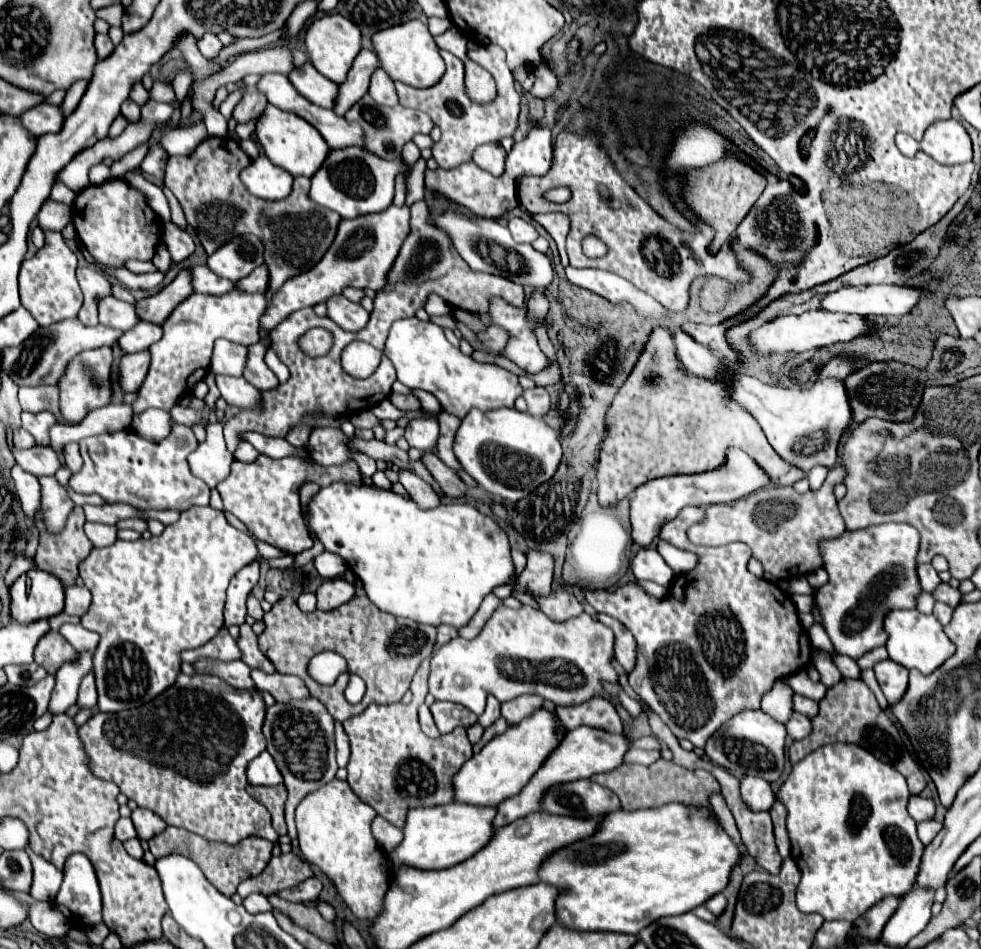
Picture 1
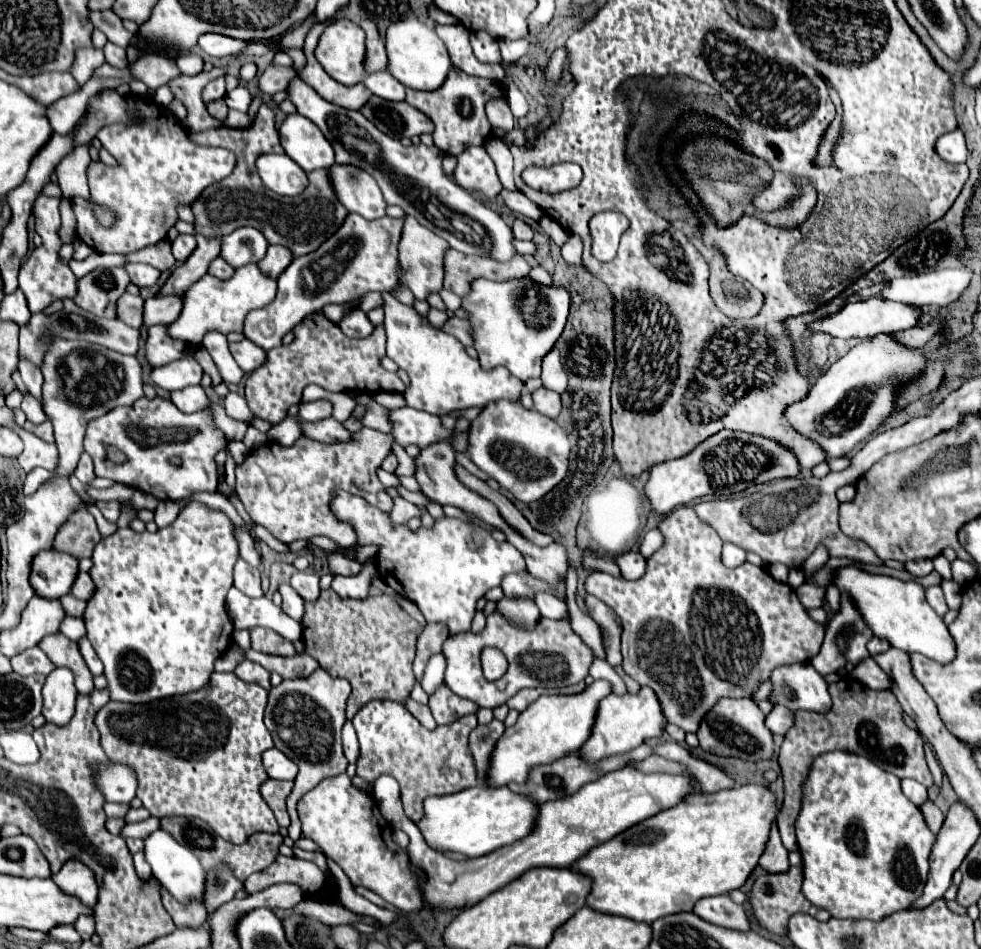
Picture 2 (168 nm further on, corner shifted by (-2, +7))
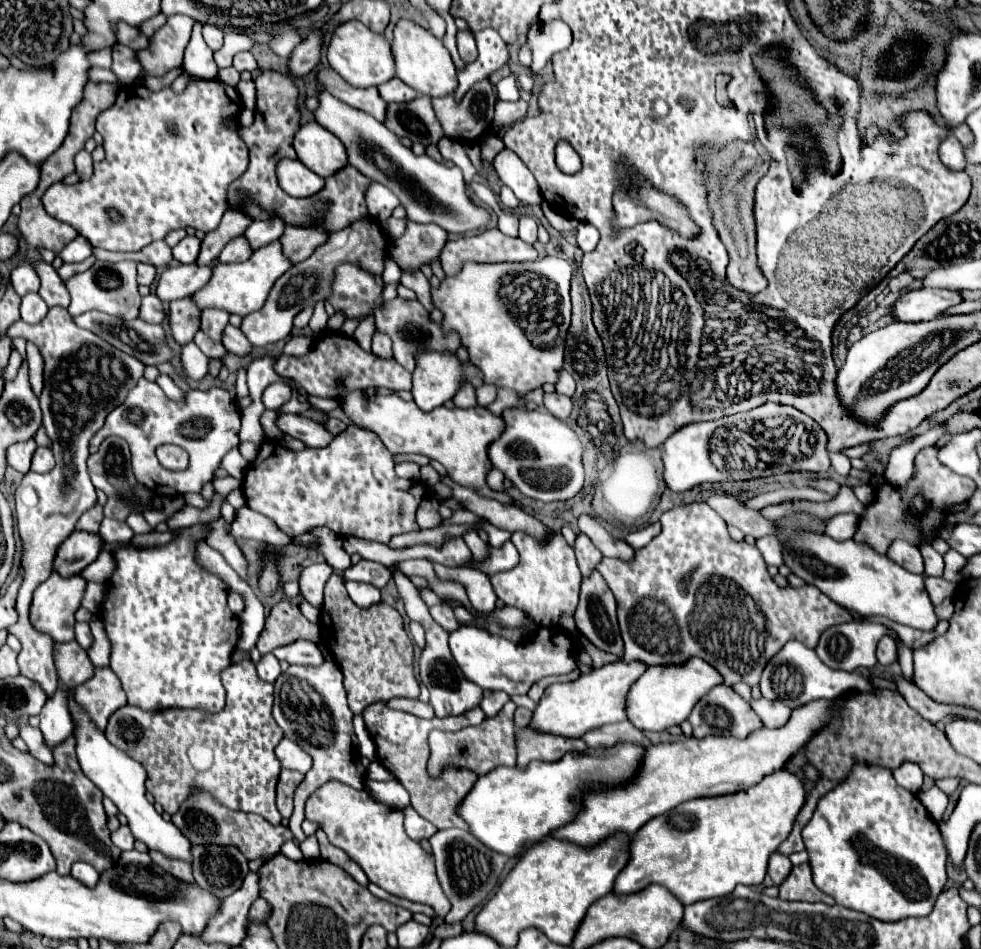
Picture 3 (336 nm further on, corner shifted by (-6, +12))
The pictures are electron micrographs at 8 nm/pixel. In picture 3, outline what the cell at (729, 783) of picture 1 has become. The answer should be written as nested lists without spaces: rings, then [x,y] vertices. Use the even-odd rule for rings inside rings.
[[[775,852],[773,856],[771,856],[771,860],[769,860],[769,876],[771,876],[771,880],[773,880],[773,884],[775,886],[779,886],[787,876],[789,876],[789,872],[791,872],[791,862],[789,862],[789,858],[787,856],[783,856],[783,854],[779,854],[779,852]]]

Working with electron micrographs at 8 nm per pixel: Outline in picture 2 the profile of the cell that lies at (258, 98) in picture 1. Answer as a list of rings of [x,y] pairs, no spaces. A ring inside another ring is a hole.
[[[267,67],[265,73],[259,77],[259,93],[261,95],[275,95],[277,91],[283,91],[287,83],[295,77],[295,69],[285,67]]]

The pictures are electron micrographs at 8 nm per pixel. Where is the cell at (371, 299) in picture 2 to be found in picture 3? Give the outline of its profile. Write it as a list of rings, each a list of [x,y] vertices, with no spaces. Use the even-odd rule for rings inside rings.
[[[393,298],[387,300],[385,306],[381,308],[381,312],[377,312],[375,316],[375,330],[387,334],[393,342],[393,352],[395,352],[395,360],[409,372],[415,370],[415,356],[421,352],[443,352],[445,348],[459,348],[459,336],[443,336],[443,332],[439,330],[439,324],[433,324],[429,320],[427,310],[421,306],[421,302],[417,300],[403,300],[403,298]]]

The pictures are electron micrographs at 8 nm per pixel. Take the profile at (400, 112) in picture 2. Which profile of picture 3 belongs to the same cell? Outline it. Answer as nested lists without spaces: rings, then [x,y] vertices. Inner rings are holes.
[[[419,96],[405,104],[389,104],[385,126],[395,132],[399,138],[407,136],[413,142],[437,144],[445,132],[433,112],[431,98]]]

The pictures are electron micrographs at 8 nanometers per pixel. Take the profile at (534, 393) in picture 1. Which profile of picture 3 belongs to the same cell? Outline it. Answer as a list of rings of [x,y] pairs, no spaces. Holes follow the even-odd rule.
[[[557,392],[545,394],[545,408],[553,416],[557,416],[559,420],[567,420],[569,414],[571,414],[571,408],[573,408],[573,400],[563,396],[563,394],[557,394]]]

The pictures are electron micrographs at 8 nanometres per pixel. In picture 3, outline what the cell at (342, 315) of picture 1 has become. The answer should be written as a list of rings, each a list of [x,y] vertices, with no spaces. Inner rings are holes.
[[[375,332],[375,336],[373,336],[373,348],[371,348],[371,350],[373,350],[375,356],[379,356],[379,358],[383,358],[383,360],[393,358],[391,340],[387,340],[387,336],[381,334],[381,332]]]

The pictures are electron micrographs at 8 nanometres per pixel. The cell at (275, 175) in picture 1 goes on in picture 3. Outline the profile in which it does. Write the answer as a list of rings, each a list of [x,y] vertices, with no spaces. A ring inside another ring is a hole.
[[[281,160],[277,164],[277,176],[279,176],[279,186],[295,196],[295,198],[307,198],[313,196],[315,192],[323,190],[325,180],[305,168],[299,160]]]

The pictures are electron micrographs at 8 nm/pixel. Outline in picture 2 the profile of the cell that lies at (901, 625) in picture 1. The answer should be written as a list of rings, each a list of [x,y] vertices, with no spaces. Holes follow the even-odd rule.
[[[843,567],[837,571],[835,583],[841,591],[849,591],[867,625],[879,639],[889,641],[891,647],[907,653],[921,653],[943,665],[955,659],[955,641],[943,619],[935,613],[935,609],[931,609],[931,605],[927,605],[919,583],[901,581],[887,575],[871,575],[855,567]]]

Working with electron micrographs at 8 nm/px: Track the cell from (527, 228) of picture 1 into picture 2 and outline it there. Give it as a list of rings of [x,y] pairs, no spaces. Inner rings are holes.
[[[515,219],[513,233],[517,239],[533,239],[533,229],[523,219]]]

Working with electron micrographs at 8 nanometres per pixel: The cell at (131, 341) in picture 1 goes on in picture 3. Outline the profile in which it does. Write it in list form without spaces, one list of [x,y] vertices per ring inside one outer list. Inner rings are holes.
[[[213,260],[207,266],[189,264],[189,266],[167,268],[161,274],[161,278],[159,278],[157,296],[163,302],[171,302],[171,300],[181,300],[185,296],[193,296],[197,290],[201,290],[207,284],[207,280],[211,278],[211,272],[213,272],[215,266],[217,266],[217,260]]]

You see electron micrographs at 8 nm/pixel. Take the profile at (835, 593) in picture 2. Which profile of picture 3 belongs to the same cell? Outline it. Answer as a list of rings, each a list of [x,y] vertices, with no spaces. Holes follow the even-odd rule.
[[[899,642],[899,646],[901,646],[901,658],[899,658],[899,665],[903,676],[913,683],[913,652],[911,652],[911,648],[907,648],[903,642]]]

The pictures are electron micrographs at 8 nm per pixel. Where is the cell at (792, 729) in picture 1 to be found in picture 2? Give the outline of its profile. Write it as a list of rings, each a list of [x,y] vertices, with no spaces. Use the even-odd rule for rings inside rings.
[[[777,705],[765,719],[765,725],[771,729],[773,735],[785,735],[791,725],[795,725],[795,713],[789,711],[785,705]]]

